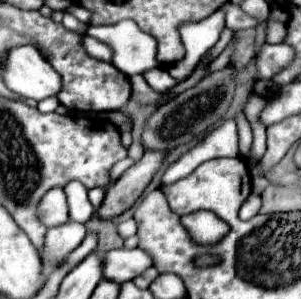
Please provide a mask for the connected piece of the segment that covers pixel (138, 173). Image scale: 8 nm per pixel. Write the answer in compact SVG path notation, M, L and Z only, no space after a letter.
M145 153L139 163L127 169L115 183L107 187L101 207L97 207L99 219L115 219L127 211L143 193L153 173L159 169L165 153Z

